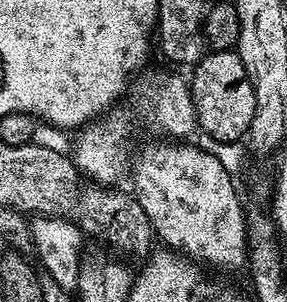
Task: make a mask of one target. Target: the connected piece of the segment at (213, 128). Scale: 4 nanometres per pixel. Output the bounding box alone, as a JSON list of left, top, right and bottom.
[189,51,256,143]

